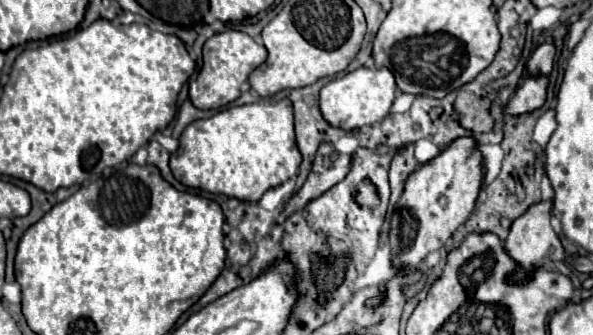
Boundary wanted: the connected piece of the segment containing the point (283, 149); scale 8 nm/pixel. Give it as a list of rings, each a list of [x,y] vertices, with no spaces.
[[[288,99],[276,103],[250,103],[228,107],[208,119],[198,119],[182,131],[180,147],[170,157],[170,169],[174,177],[178,177],[178,181],[182,181],[186,187],[236,197],[246,203],[256,203],[268,189],[278,187],[280,183],[294,177],[298,173],[300,163],[302,155],[296,145],[294,115]]]

